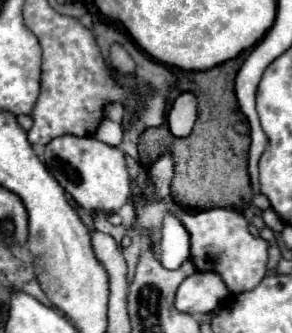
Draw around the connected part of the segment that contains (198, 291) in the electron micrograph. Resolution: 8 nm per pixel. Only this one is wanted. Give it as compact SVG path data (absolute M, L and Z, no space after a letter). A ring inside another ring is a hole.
M194 272L188 276L176 294L176 308L186 314L206 314L218 310L230 298L228 286L220 274Z

